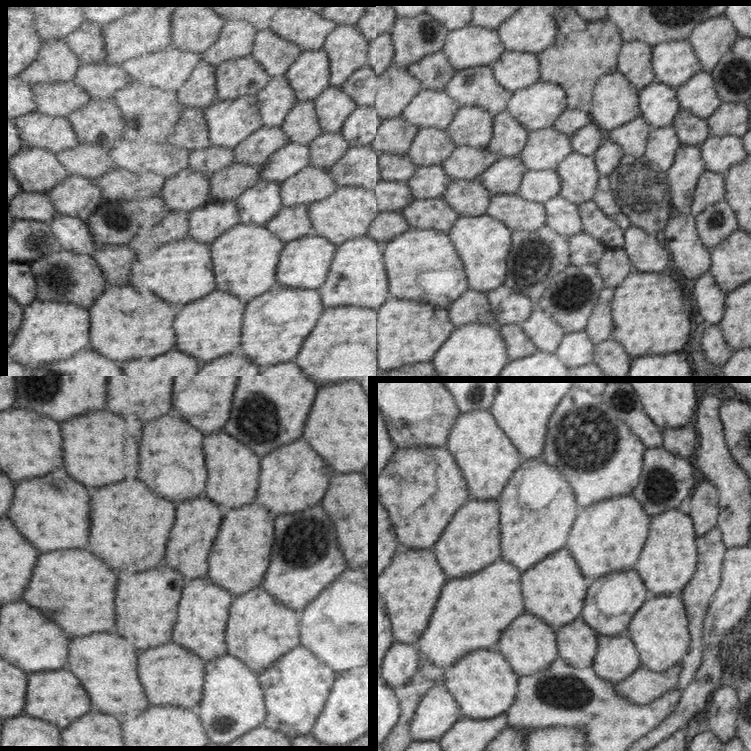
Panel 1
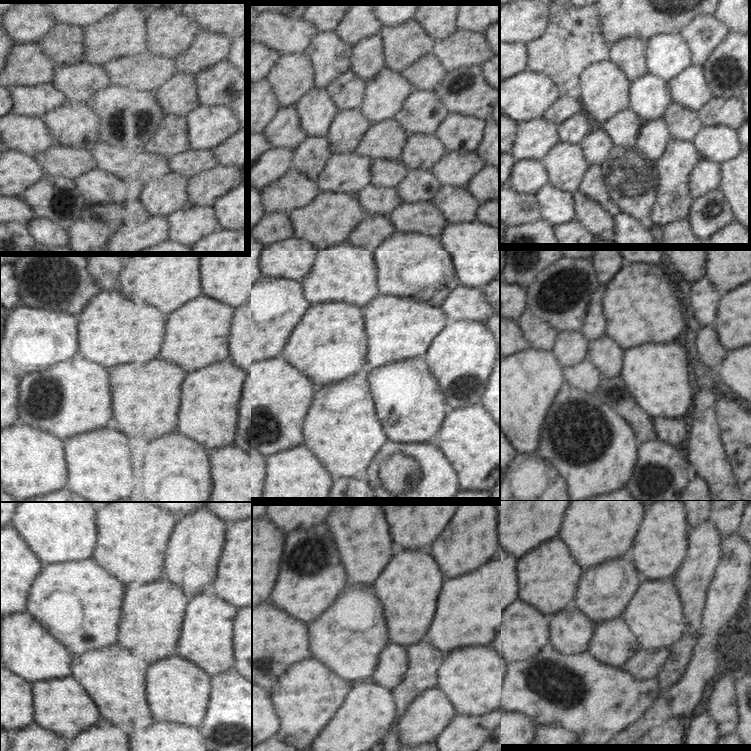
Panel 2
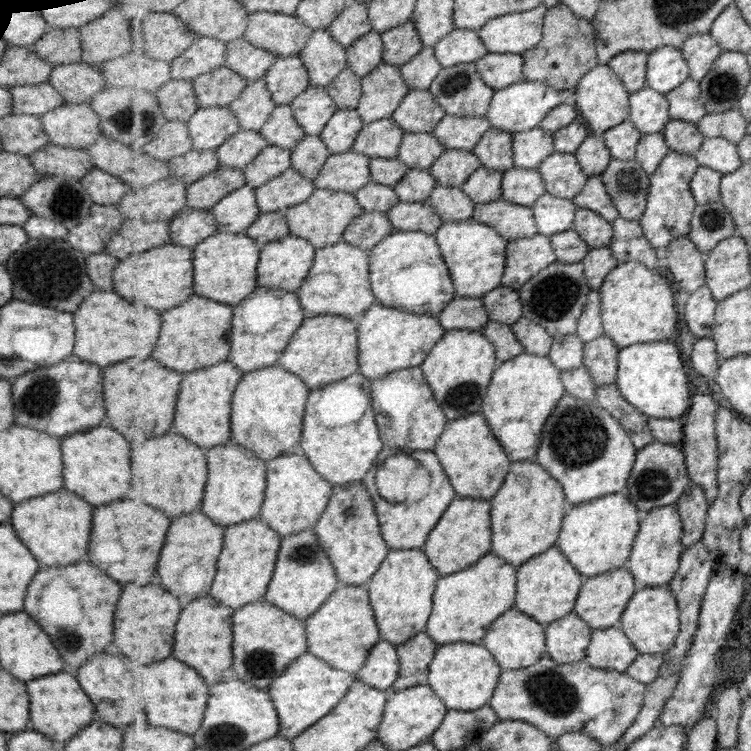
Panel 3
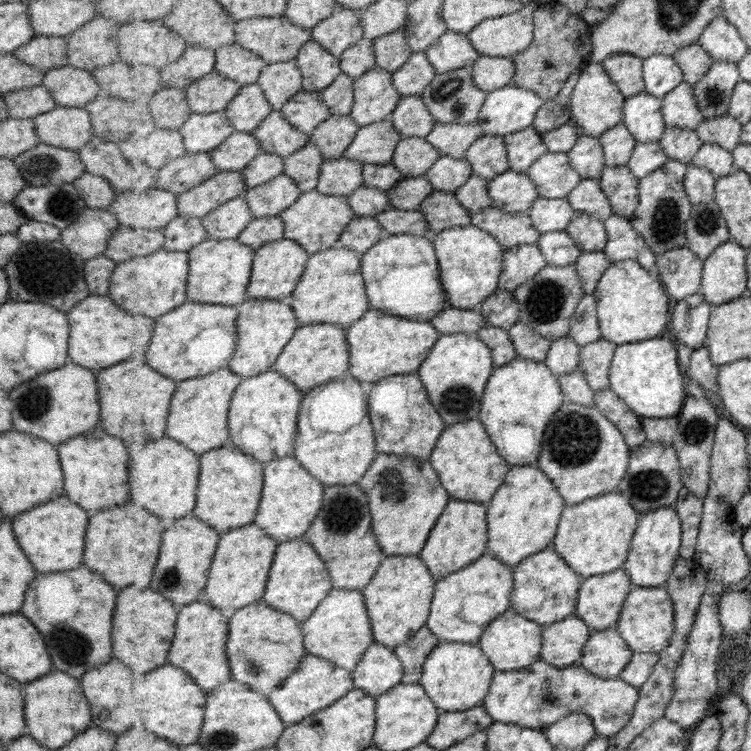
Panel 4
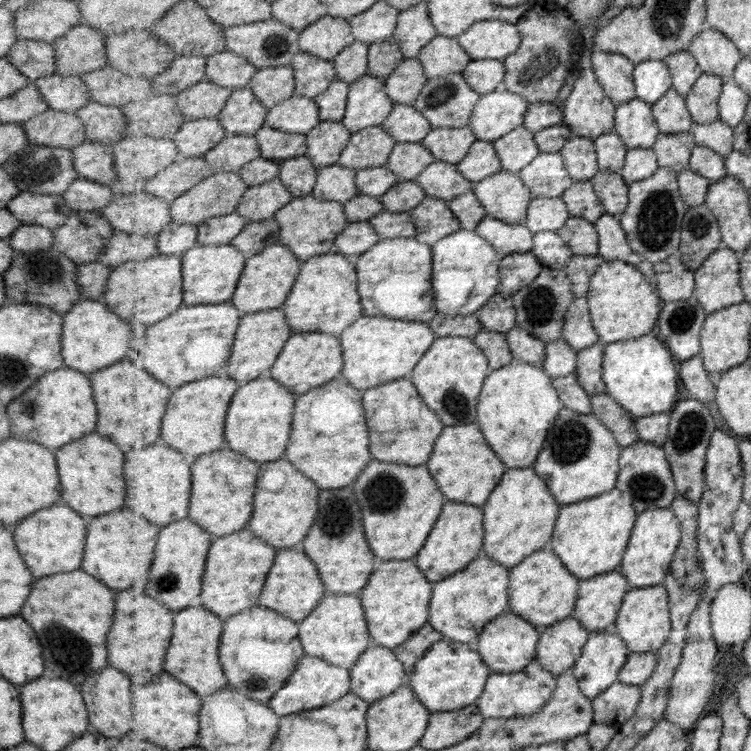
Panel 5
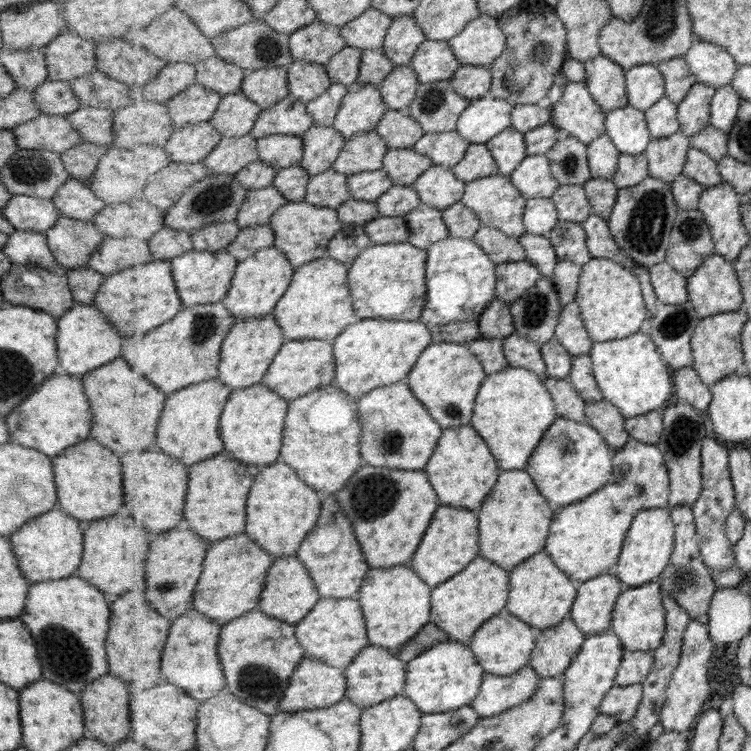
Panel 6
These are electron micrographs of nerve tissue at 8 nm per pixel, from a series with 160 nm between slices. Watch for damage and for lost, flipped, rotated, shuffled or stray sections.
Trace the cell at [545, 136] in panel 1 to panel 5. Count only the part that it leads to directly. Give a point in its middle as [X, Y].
[518, 150]

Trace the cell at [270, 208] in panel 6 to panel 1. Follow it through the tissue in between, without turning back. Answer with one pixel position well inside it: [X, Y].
[312, 184]

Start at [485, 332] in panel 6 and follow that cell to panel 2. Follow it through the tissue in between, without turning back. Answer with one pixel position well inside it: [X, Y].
[511, 301]

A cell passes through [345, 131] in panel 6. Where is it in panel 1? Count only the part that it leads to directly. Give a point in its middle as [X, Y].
[394, 90]

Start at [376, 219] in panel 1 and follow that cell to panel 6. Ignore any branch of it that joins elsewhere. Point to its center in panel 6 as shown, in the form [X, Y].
[346, 246]

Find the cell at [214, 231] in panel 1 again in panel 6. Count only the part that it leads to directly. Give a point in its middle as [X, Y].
[169, 244]

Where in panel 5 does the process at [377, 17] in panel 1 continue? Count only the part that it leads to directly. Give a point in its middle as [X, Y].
[326, 39]

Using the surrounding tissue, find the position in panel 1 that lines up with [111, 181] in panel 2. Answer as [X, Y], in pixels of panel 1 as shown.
[125, 183]

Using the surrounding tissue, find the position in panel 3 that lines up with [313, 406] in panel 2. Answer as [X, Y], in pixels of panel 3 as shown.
[315, 411]

